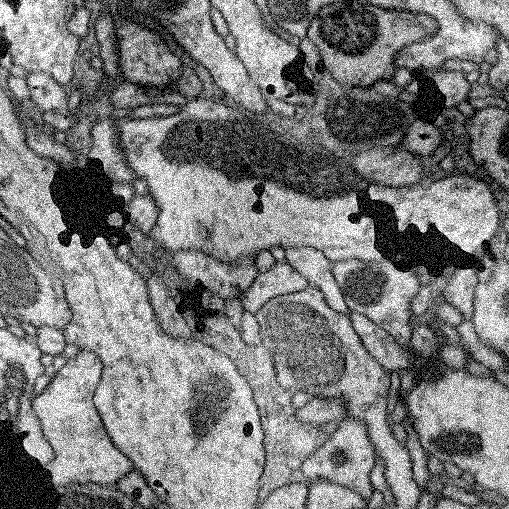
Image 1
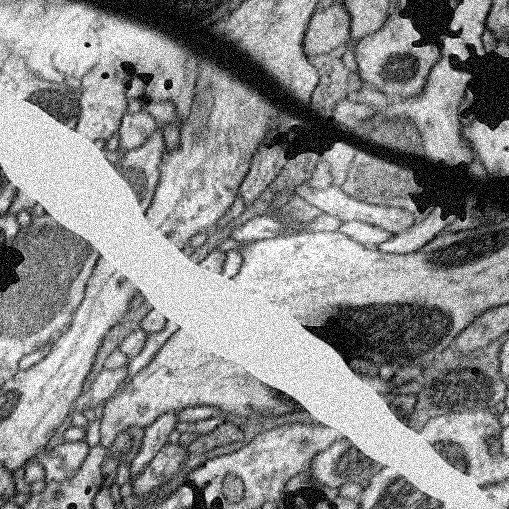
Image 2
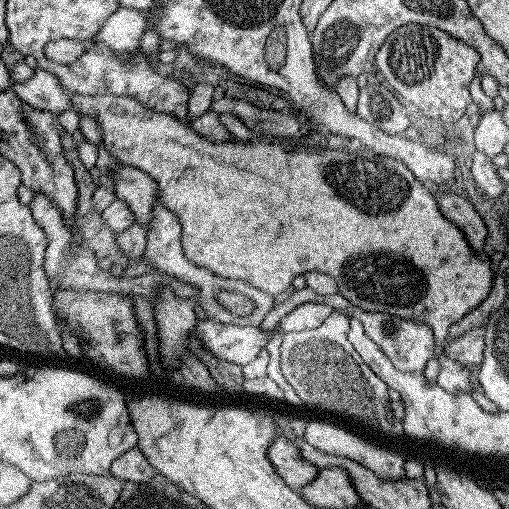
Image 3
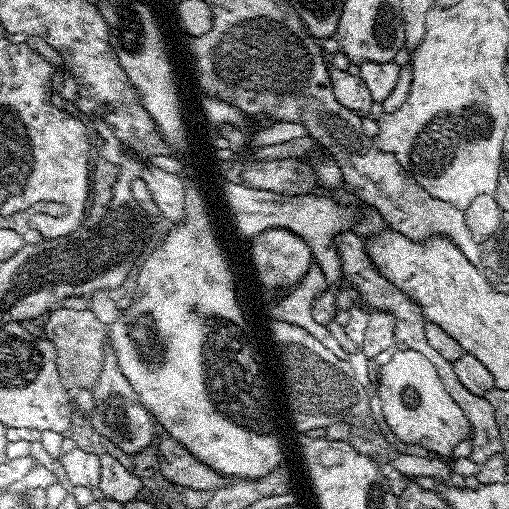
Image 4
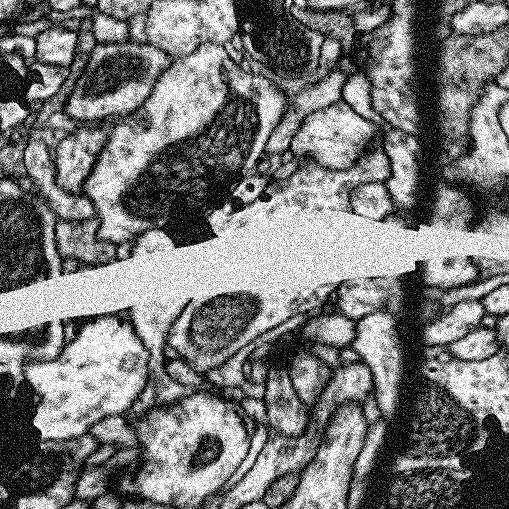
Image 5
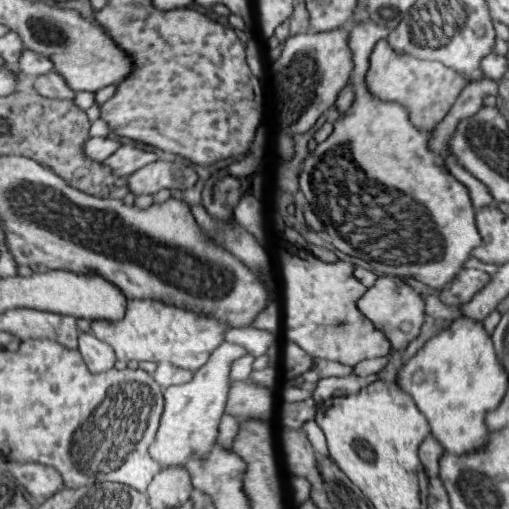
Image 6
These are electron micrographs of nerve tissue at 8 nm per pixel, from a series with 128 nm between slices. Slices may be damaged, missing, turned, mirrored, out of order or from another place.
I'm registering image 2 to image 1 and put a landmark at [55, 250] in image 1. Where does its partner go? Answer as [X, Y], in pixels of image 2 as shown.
[90, 307]

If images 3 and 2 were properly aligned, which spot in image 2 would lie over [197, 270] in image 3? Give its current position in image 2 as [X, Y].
[260, 239]

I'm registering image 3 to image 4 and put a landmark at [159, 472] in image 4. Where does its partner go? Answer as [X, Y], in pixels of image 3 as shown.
[481, 216]

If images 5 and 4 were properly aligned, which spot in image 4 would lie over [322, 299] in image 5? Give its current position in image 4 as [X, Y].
[286, 285]

